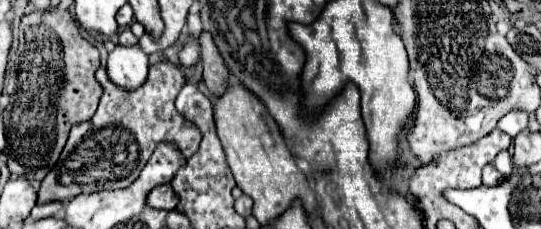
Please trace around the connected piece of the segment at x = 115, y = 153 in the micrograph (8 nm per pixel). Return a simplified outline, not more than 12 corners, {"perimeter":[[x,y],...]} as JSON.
{"perimeter":[[153,64],[133,92],[105,68],[37,206],[129,186],[157,144],[185,158],[199,130],[175,110],[185,76]]}

